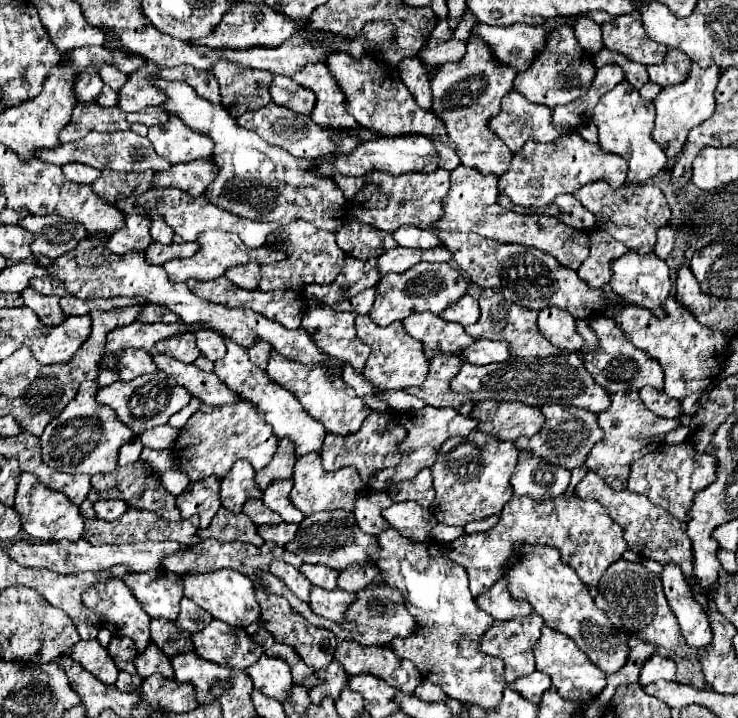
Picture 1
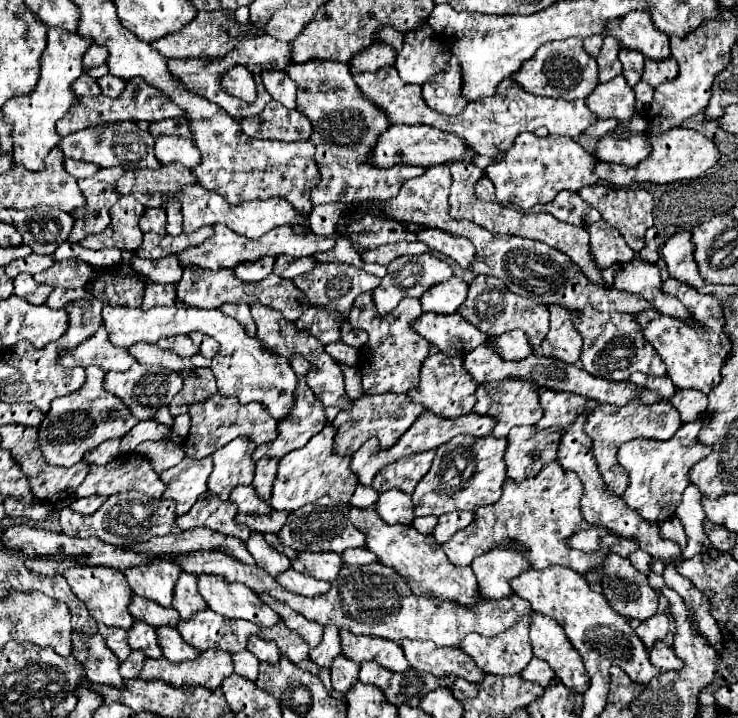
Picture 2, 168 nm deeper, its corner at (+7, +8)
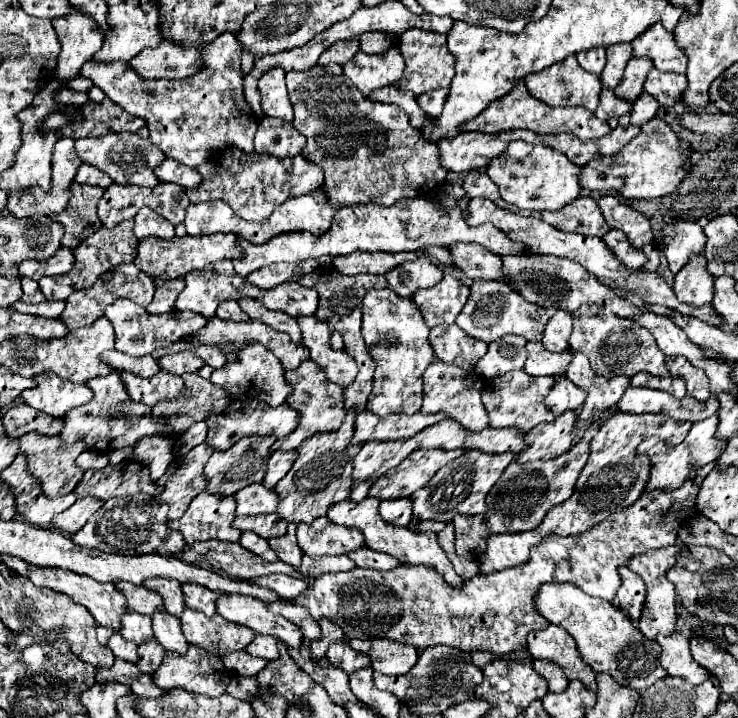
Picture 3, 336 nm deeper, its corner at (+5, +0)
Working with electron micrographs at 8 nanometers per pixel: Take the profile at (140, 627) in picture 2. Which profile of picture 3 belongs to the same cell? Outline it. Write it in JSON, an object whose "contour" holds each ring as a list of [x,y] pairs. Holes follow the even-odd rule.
{"contour":[[[125,612],[121,622],[123,622],[123,628],[119,630],[121,636],[135,642],[137,646],[147,642],[149,638],[153,638],[151,616],[143,616],[143,614],[137,614],[137,612]]]}

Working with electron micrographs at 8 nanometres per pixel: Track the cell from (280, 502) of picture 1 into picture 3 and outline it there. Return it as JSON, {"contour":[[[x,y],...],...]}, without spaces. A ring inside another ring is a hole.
{"contour":[[[273,452],[267,462],[267,474],[263,480],[265,488],[275,488],[275,484],[289,472],[291,464],[295,462],[297,452]]]}

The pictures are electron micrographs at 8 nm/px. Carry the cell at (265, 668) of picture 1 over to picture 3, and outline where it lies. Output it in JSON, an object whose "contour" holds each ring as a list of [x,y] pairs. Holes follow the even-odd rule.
{"contour":[[[255,636],[255,640],[247,646],[247,652],[271,662],[277,656],[277,640],[273,636]]]}

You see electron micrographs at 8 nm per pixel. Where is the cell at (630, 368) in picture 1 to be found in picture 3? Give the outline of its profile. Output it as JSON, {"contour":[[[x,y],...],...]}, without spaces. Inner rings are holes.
{"contour":[[[581,306],[573,314],[573,334],[569,344],[573,350],[583,352],[591,360],[591,368],[595,374],[611,378],[611,376],[635,376],[637,372],[647,372],[653,376],[669,376],[669,370],[663,364],[663,352],[655,344],[651,332],[635,324],[627,318],[617,318],[615,314],[607,312],[603,306]]]}

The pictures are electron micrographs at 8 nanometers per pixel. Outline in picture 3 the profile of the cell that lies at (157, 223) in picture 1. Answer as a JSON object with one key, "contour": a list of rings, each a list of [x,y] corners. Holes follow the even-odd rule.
{"contour":[[[143,208],[135,216],[135,236],[139,240],[149,238],[149,236],[171,240],[175,236],[175,226],[167,218],[153,212],[151,208]]]}

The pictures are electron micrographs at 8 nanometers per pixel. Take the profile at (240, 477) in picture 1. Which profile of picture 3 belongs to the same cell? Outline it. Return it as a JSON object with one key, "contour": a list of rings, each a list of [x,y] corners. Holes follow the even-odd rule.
{"contour":[[[247,436],[245,440],[239,440],[237,444],[233,444],[227,452],[213,452],[209,462],[205,464],[205,476],[209,480],[207,492],[209,494],[221,494],[221,496],[233,496],[241,488],[261,482],[265,476],[267,460],[269,460],[269,446],[273,442],[275,442],[275,438]]]}

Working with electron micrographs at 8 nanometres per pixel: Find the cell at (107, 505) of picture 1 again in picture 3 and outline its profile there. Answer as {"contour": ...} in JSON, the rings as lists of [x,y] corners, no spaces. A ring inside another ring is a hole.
{"contour":[[[85,496],[85,498],[79,498],[65,512],[57,514],[51,524],[55,528],[59,528],[59,530],[65,530],[69,534],[75,534],[91,518],[91,514],[95,514],[99,508],[101,508],[101,500],[91,498],[91,496]]]}

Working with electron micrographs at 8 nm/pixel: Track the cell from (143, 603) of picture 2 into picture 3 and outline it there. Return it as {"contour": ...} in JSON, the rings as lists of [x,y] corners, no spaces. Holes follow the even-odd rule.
{"contour":[[[117,582],[117,588],[121,588],[121,592],[127,598],[127,610],[131,612],[139,612],[139,614],[155,614],[157,610],[163,610],[163,602],[159,598],[159,594],[143,588],[143,586],[135,586],[135,584],[127,584],[127,582]]]}

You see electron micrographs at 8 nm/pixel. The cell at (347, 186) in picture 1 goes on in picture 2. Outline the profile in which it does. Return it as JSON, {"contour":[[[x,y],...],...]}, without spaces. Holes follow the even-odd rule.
{"contour":[[[309,60],[291,64],[285,72],[297,84],[297,110],[303,112],[313,126],[309,140],[317,148],[315,160],[321,172],[321,182],[311,190],[313,206],[329,202],[355,204],[361,200],[387,202],[397,196],[405,180],[425,174],[425,168],[415,168],[409,164],[397,164],[391,170],[369,164],[371,150],[391,122],[381,108],[361,94],[347,64],[337,60]]]}

